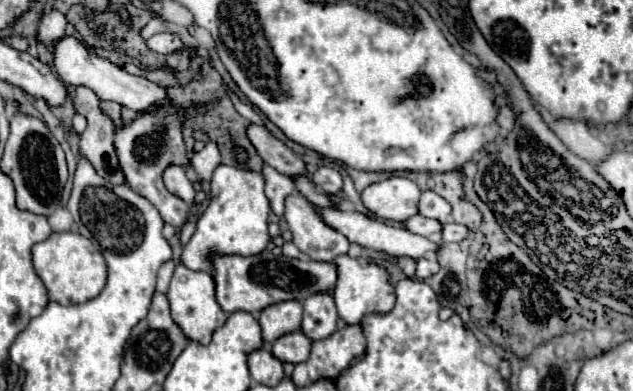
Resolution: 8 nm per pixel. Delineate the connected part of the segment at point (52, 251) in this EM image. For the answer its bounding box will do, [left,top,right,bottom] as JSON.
[32,232,106,304]

